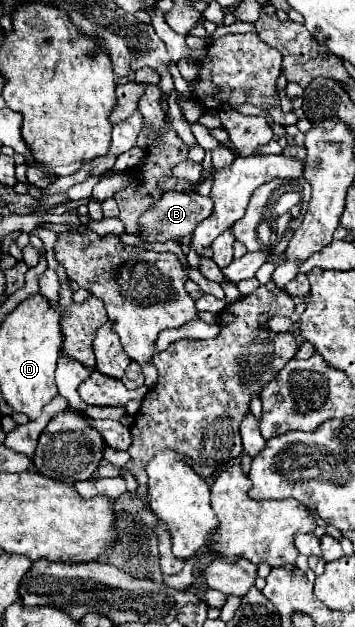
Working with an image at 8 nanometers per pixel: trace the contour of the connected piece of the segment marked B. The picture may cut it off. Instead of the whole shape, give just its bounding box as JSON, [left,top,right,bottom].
[139,191,213,243]

